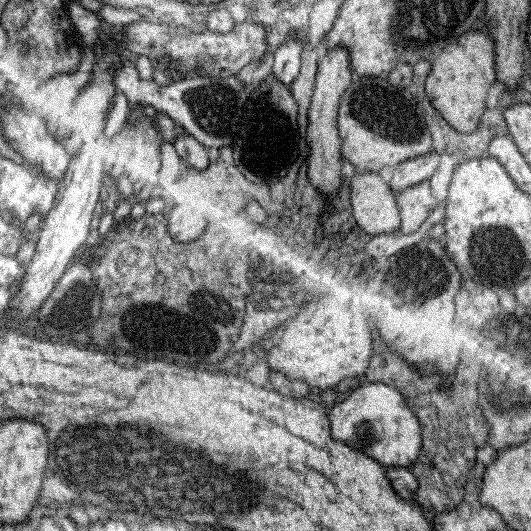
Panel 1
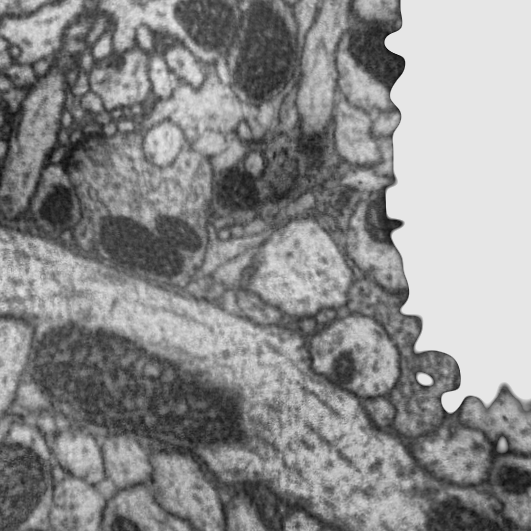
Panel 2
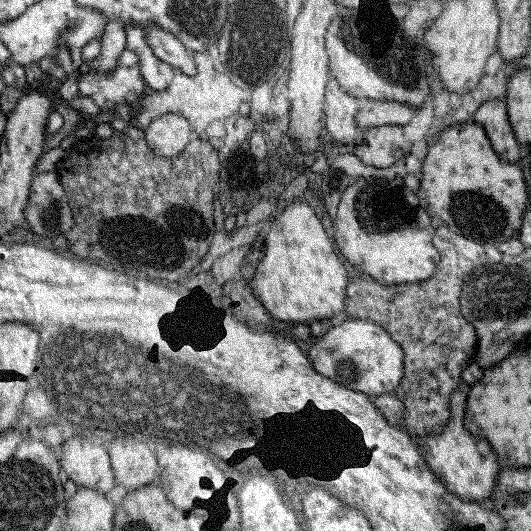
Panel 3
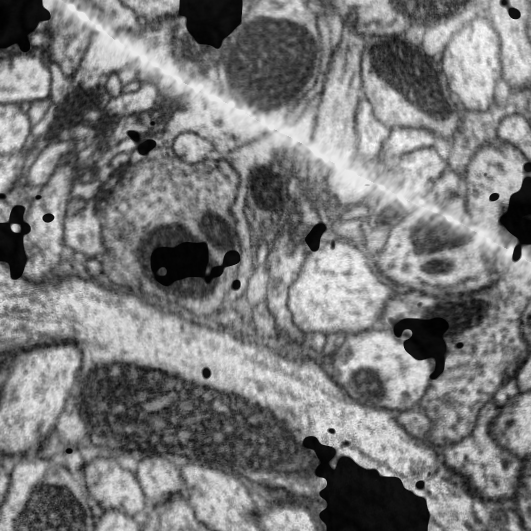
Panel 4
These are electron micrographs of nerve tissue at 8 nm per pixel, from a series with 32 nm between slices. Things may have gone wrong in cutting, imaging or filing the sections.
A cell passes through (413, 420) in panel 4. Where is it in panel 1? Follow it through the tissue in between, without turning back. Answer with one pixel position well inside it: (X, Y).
(403, 481)

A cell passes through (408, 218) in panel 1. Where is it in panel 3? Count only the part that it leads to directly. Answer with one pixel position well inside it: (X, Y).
(386, 145)

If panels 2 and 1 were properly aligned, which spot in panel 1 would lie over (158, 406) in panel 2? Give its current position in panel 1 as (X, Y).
(189, 486)

